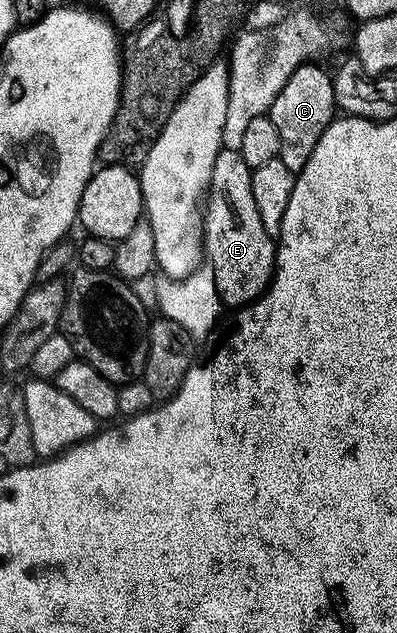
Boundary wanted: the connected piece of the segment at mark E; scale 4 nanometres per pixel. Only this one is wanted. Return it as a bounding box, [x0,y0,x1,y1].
[203,147,276,310]

